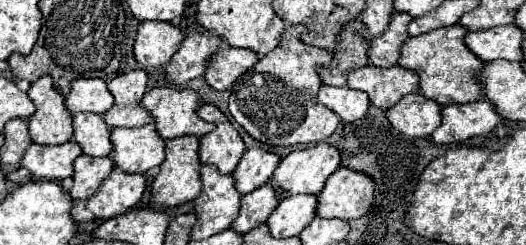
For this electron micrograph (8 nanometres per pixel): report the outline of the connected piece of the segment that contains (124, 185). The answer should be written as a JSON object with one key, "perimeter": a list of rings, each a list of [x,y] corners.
{"perimeter":[[[113,171],[99,187],[99,191],[85,201],[85,207],[97,219],[111,219],[135,207],[145,191],[143,175],[127,175]]]}

